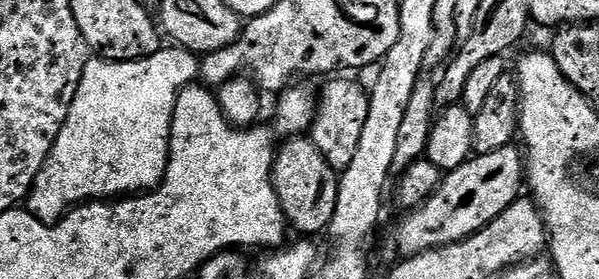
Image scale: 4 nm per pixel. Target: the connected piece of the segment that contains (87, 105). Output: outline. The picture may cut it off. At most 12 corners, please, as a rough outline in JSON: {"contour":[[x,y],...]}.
{"contour":[[176,46],[90,58],[27,210],[151,192],[169,169]]}

